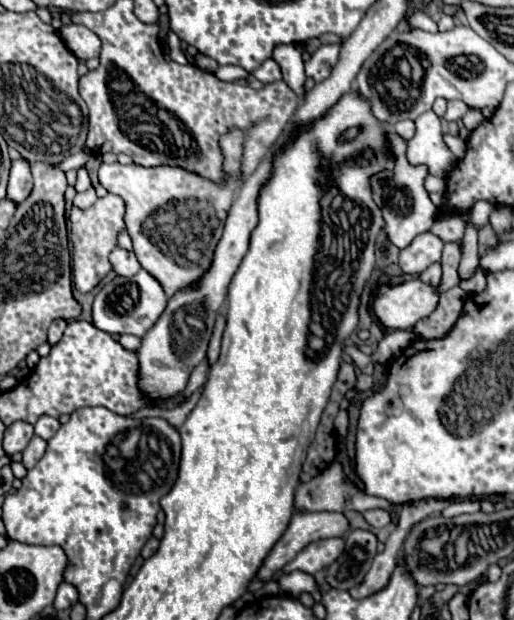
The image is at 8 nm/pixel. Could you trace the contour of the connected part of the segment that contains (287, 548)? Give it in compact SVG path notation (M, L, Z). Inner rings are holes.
M295 512L289 528L271 548L261 568L257 570L257 580L271 580L287 562L291 562L307 544L315 540L343 536L349 524L341 512Z

